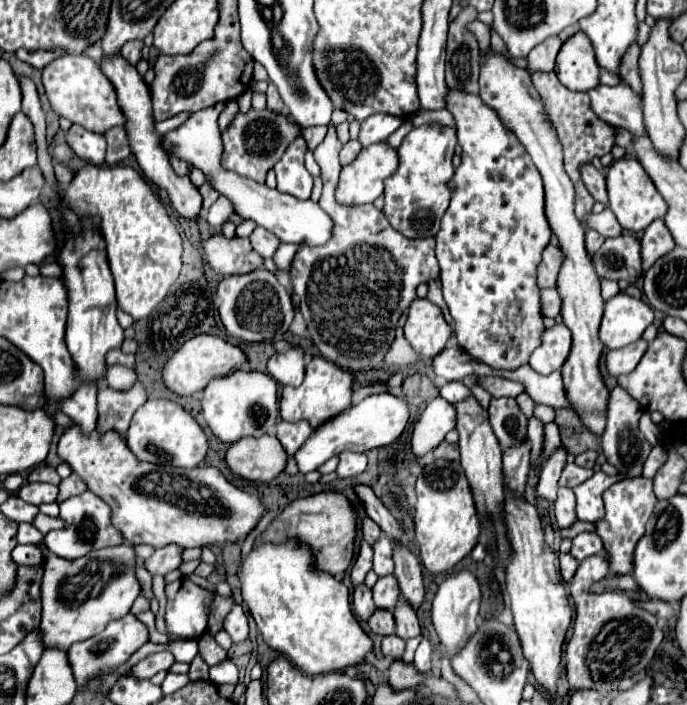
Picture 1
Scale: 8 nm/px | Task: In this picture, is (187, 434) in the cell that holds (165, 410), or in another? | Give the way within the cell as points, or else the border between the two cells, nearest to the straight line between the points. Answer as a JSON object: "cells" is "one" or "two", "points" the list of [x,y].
{"cells":"one","points":[[175,422]]}

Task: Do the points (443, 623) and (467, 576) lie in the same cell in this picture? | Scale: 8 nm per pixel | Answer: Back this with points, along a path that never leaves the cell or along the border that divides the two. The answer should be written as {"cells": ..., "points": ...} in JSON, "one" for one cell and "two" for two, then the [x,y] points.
{"cells":"one","points":[[447,595]]}

